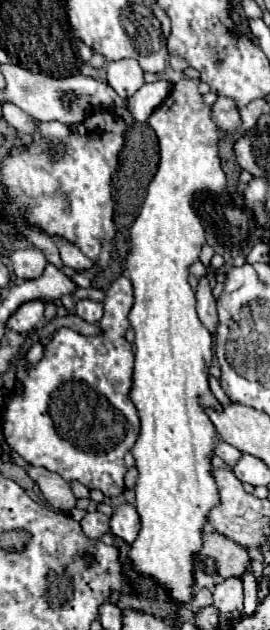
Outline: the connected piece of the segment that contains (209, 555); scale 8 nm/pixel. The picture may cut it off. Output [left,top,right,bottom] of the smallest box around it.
[193,532,251,590]

